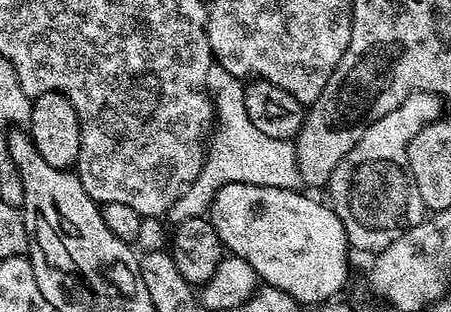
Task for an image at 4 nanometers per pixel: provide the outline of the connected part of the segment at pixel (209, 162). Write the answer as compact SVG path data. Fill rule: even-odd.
M214 62L206 74L206 84L218 125L209 139L202 172L172 203L168 214L175 223L205 217L211 209L214 196L226 183L242 181L276 187L276 162L282 160L284 146L291 142L289 139L268 136L254 126L246 111L243 81L218 62Z

